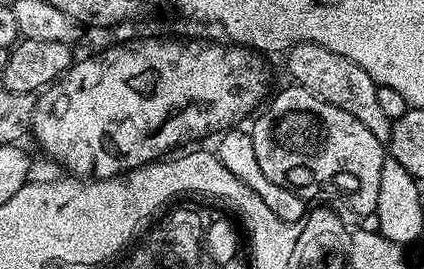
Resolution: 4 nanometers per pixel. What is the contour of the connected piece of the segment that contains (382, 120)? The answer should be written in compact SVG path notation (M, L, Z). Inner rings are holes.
M296 44L285 53L286 68L295 85L299 88L306 88L312 94L316 94L324 102L332 102L332 106L340 106L340 110L348 110L356 122L364 122L372 134L383 142L389 141L392 121L384 115L381 106L376 98L378 85L374 79L356 62L336 54L319 44Z

